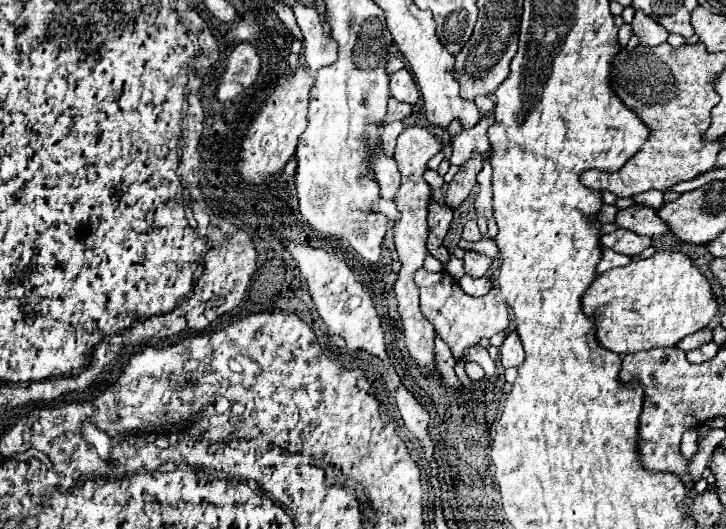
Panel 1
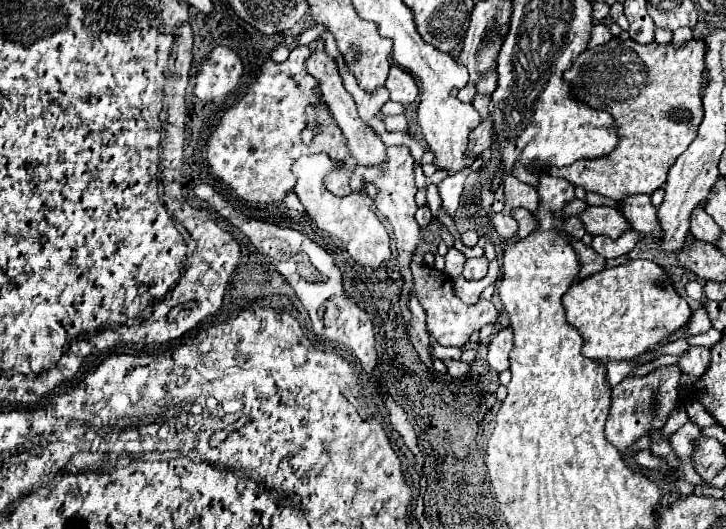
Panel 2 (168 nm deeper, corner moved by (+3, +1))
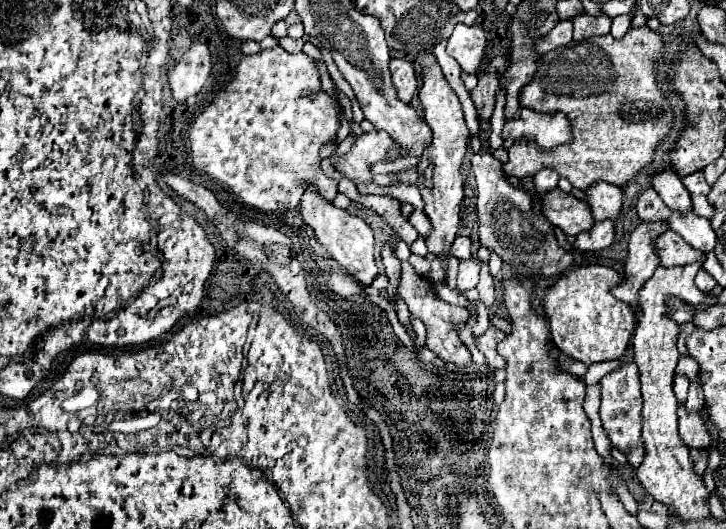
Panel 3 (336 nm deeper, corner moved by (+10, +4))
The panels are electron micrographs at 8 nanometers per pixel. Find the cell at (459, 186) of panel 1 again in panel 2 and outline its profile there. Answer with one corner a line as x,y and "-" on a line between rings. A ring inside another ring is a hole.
487,117
481,121
481,125
477,129
471,131
469,135
469,153
473,155
481,155
483,149
493,145
493,119

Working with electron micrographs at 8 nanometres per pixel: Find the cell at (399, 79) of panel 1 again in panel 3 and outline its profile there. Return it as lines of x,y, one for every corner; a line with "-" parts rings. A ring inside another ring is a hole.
394,58
390,60
390,72
398,98
402,102
410,102
418,88
418,79
412,64
404,58

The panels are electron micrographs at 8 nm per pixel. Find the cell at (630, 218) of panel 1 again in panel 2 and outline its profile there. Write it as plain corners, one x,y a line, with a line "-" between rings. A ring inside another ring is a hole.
587,207
579,215
585,231
593,237
607,235
607,237
619,237
625,229
629,229
629,223
625,217
621,217
619,209
615,207

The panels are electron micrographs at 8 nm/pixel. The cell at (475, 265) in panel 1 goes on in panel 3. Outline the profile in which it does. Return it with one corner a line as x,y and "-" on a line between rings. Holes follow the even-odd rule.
462,260
458,270
458,288
460,290
474,288
478,284
478,274
480,274
480,266
476,260

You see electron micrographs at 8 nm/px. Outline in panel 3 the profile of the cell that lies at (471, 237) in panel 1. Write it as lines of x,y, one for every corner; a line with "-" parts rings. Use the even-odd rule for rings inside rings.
456,236
456,240
450,246
450,254
454,254
460,260
466,260
466,258
472,256
470,248
472,248
472,242
470,242
468,236

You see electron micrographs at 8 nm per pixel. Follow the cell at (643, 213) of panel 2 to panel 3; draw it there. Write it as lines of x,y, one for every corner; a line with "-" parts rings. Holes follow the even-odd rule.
596,182
594,186
590,186
590,190
586,190
586,194
586,202
590,204
596,220
616,220
622,216
622,188
608,182

